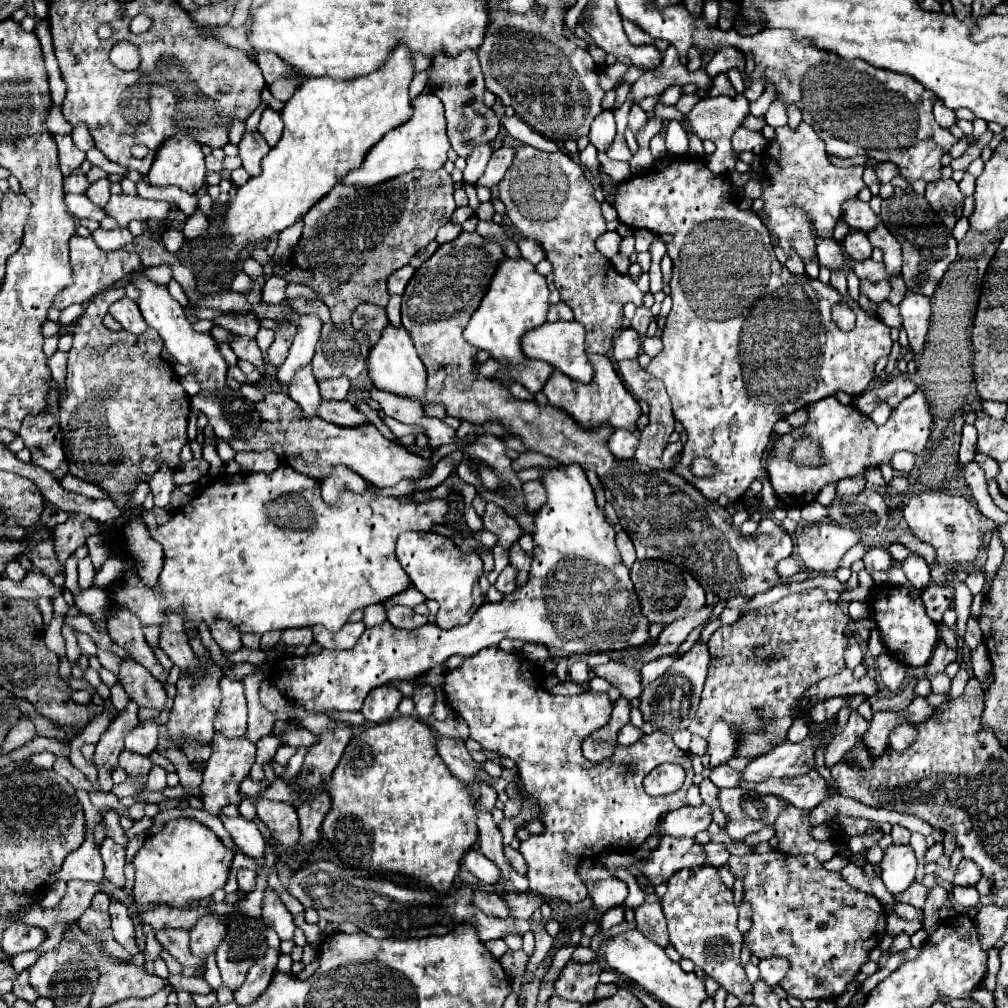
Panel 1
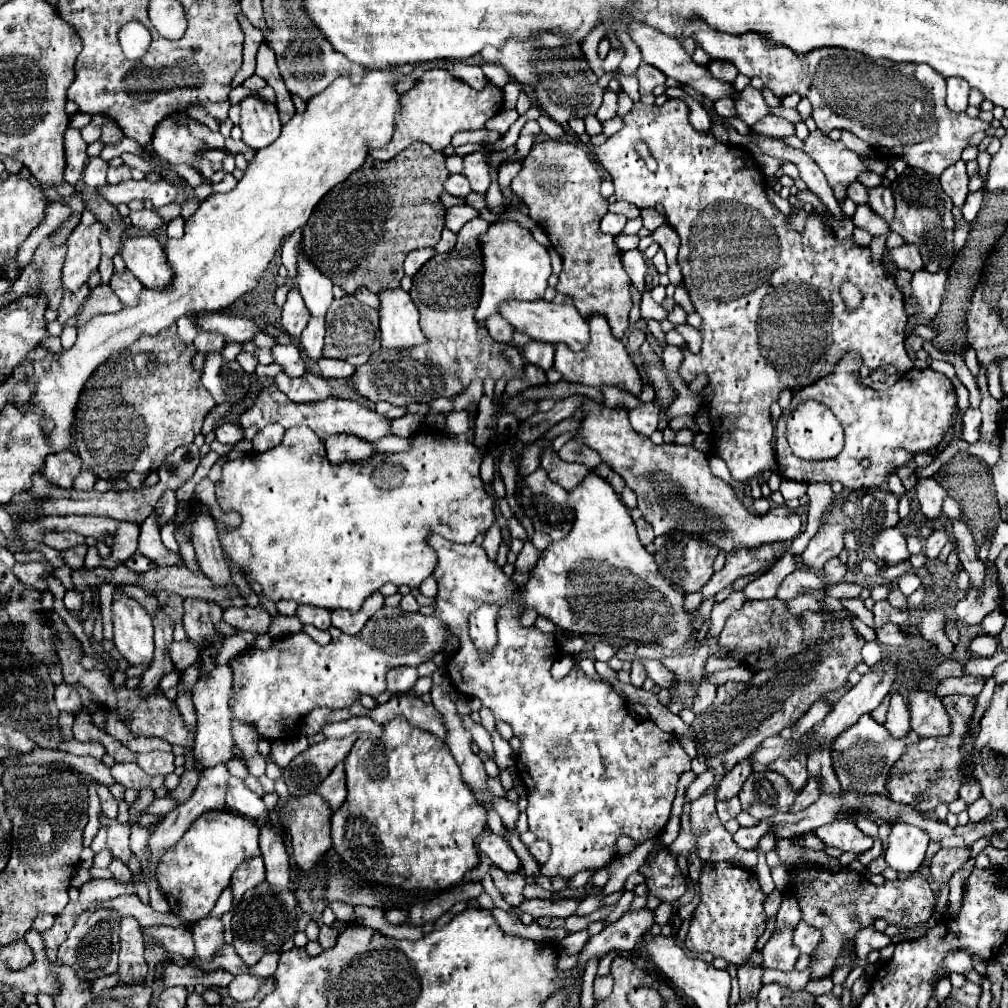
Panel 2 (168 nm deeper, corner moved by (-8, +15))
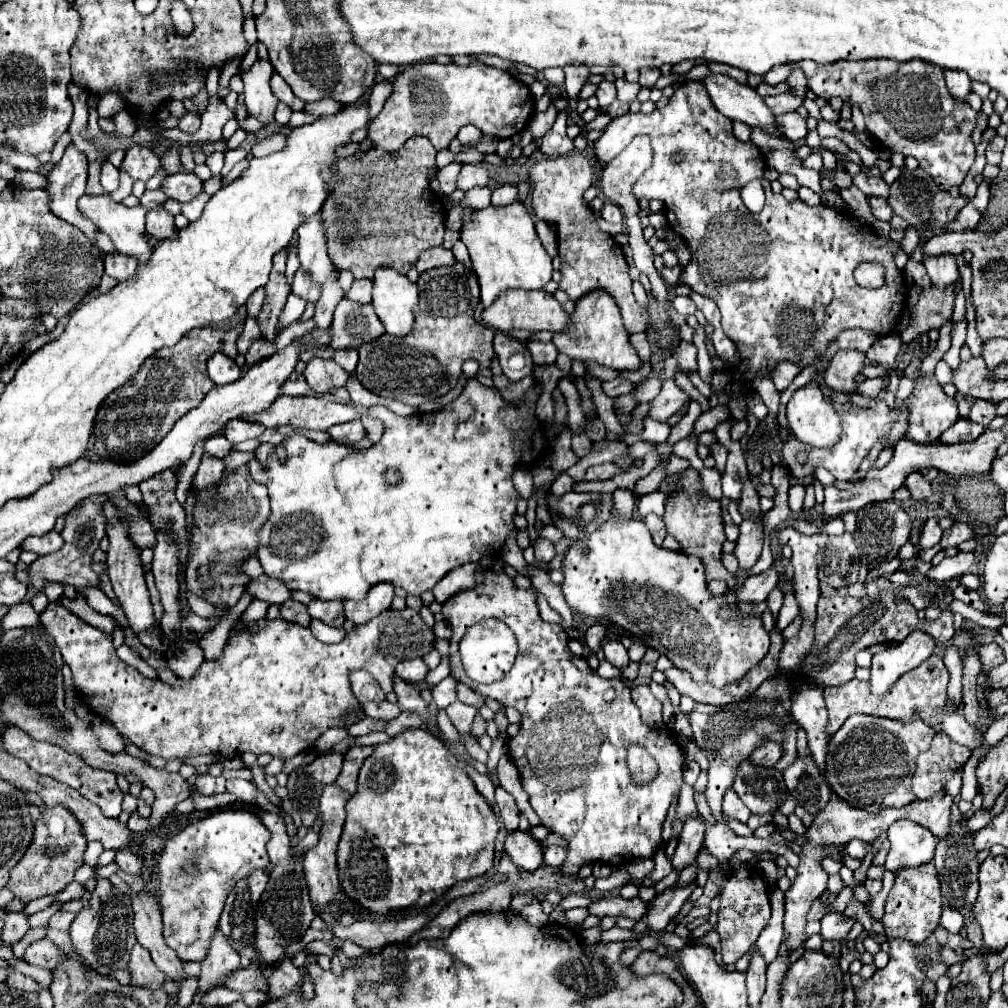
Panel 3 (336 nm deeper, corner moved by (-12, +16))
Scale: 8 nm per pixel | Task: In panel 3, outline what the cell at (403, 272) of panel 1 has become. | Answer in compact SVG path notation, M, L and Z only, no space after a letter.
M442 246L438 248L430 248L426 252L420 254L420 260L416 262L416 270L418 272L424 272L424 270L430 270L430 268L438 268L438 266L450 266L454 262L454 254Z

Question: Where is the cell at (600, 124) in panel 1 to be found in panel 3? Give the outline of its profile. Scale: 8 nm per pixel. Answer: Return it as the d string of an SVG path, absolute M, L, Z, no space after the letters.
M604 80L604 82L600 82L596 96L598 96L598 100L600 100L600 108L604 110L604 108L608 108L608 106L616 100L616 86L614 86L612 82Z

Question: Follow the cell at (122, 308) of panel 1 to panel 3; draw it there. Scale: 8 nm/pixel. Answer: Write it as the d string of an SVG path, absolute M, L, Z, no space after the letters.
M106 254L106 260L104 260L106 274L116 278L118 282L124 282L130 276L134 276L136 266L138 266L138 260L130 258L130 256L124 256L124 254Z

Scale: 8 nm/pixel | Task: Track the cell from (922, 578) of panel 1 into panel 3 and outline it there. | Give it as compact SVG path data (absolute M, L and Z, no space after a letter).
M954 522L952 528L944 530L942 540L940 540L940 546L942 546L942 550L944 550L944 548L950 548L950 546L958 546L958 544L970 540L972 536L974 536L974 532L972 532L972 528L970 528L968 524L964 524L964 522Z

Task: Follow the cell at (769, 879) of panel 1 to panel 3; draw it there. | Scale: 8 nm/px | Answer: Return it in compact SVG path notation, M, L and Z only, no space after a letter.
M924 864L918 868L904 868L896 872L894 886L886 900L884 918L885 933L888 938L904 938L910 942L924 942L940 924L942 896L940 882L934 864Z

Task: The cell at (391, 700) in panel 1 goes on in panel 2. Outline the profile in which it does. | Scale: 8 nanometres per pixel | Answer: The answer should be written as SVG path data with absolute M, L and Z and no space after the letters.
M394 667L388 671L388 691L392 695L396 693L408 693L418 679L418 671L414 667Z

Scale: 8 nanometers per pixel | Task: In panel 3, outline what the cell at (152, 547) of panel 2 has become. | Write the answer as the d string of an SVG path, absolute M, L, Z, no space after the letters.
M252 556L252 558L248 558L248 560L244 560L244 562L240 564L240 572L244 572L248 578L256 578L256 576L262 574L262 566L260 566L258 558Z

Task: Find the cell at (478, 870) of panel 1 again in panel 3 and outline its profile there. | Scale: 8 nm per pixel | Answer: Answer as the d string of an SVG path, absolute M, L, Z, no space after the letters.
M510 832L504 842L504 852L522 870L536 870L542 864L542 848L528 832Z

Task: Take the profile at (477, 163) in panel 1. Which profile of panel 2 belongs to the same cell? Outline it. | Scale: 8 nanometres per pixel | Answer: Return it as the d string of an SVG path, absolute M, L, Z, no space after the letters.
M476 151L476 153L470 153L470 155L464 157L462 175L468 177L472 191L476 191L480 195L486 195L492 181L490 181L488 165L484 163L484 153L482 151Z

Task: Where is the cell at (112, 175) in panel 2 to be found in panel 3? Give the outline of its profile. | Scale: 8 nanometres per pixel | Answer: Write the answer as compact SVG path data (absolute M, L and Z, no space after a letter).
M136 144L130 150L126 150L126 158L120 166L120 170L126 172L132 180L142 182L152 178L158 168L160 168L158 156L148 146L136 146Z

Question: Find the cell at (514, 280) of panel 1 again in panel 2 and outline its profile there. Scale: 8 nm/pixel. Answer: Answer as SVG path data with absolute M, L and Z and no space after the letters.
M496 221L488 227L486 233L480 235L478 241L482 249L484 273L476 321L486 319L486 315L494 315L498 311L498 305L506 299L542 299L548 287L548 277L552 275L550 255L528 229L520 227L516 221Z

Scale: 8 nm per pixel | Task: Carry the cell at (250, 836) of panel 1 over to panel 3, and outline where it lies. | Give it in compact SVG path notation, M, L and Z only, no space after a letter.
M232 778L226 782L226 792L234 794L236 798L240 798L242 802L246 804L256 804L256 786L248 780L242 780L242 778Z

